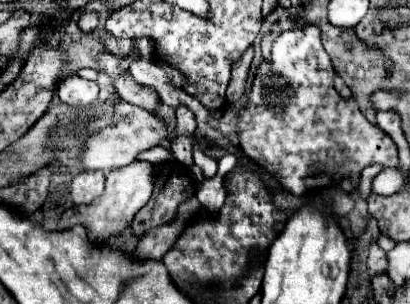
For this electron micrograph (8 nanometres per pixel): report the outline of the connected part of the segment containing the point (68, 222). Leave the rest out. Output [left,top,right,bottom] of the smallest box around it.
[58,161,158,241]

